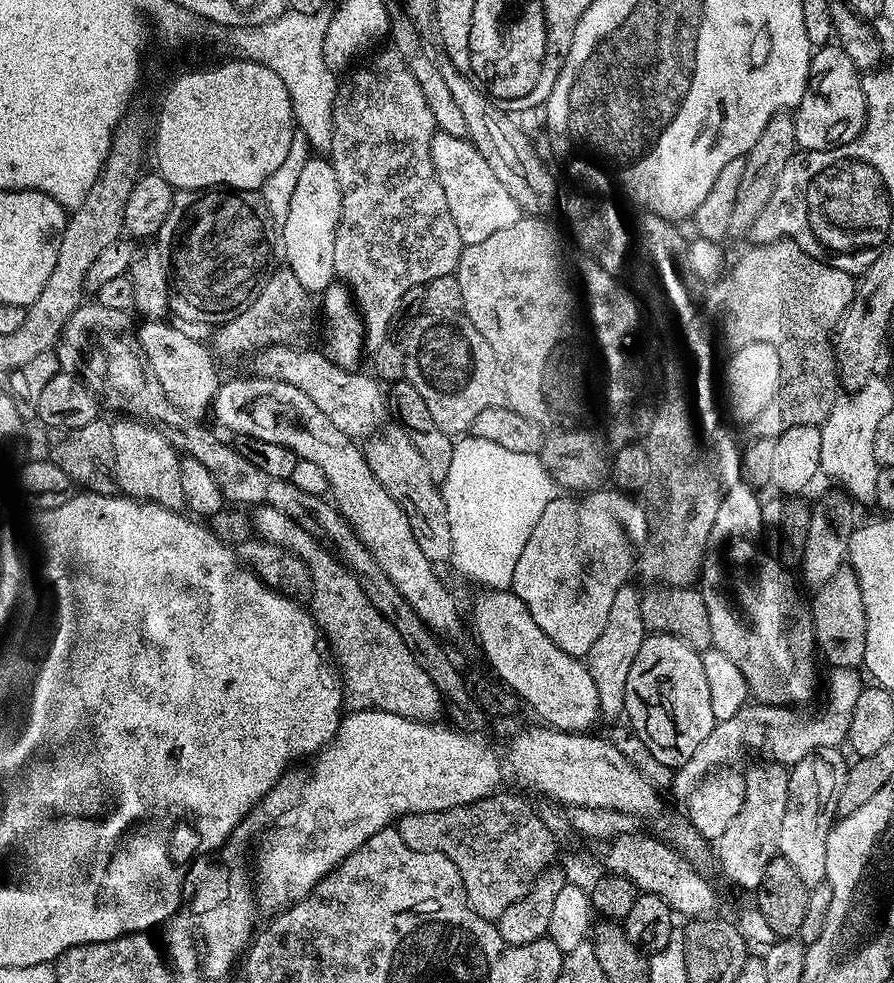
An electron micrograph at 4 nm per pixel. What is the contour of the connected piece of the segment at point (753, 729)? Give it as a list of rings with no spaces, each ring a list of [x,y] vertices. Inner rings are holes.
[[[838,667],[831,669],[832,677],[828,680],[828,705],[817,716],[807,720],[803,711],[783,704],[761,704],[749,702],[744,705],[734,718],[718,720],[714,730],[694,750],[694,758],[675,769],[672,780],[672,792],[680,798],[686,798],[704,781],[710,772],[723,769],[731,760],[736,760],[747,748],[756,752],[765,752],[765,757],[775,763],[791,766],[806,758],[806,754],[817,752],[819,748],[839,748],[847,741],[850,720],[854,714],[855,703],[866,686],[860,672],[854,668]]]

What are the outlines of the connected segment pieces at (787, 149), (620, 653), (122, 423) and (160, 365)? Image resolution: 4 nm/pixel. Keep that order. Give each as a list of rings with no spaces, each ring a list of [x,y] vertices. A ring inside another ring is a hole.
[[[787,111],[779,112],[766,124],[761,137],[754,142],[752,149],[743,157],[746,170],[742,174],[742,183],[730,217],[730,233],[733,237],[740,236],[743,232],[744,235],[751,233],[754,218],[758,218],[758,214],[762,214],[762,209],[766,207],[766,202],[770,202],[770,194],[774,194],[774,186],[782,175],[782,169],[797,151],[795,119]]]
[[[626,582],[614,594],[614,603],[610,605],[610,615],[606,617],[606,627],[598,634],[598,642],[590,646],[586,663],[590,678],[594,678],[594,686],[598,688],[598,706],[601,717],[606,721],[621,719],[624,716],[624,699],[626,698],[626,677],[630,674],[630,666],[634,666],[634,654],[638,654],[638,646],[642,646],[646,629],[642,622],[640,609],[641,593],[631,588]]]
[[[139,418],[123,419],[111,421],[117,489],[125,496],[149,500],[152,504],[180,512],[184,508],[181,453],[176,451],[176,447],[155,424]]]
[[[145,319],[144,325],[139,325],[138,335],[140,345],[150,362],[150,370],[158,378],[162,385],[162,390],[182,414],[193,418],[204,418],[209,415],[212,399],[216,397],[216,392],[220,389],[222,376],[216,373],[218,367],[209,345],[199,344],[188,332],[183,332],[180,328],[175,328],[172,324],[164,324],[163,319]]]

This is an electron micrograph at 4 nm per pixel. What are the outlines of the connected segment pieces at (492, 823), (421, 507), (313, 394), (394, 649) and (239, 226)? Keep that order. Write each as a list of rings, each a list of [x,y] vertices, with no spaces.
[[[493,794],[475,800],[472,804],[458,806],[441,812],[419,812],[403,816],[398,822],[398,830],[402,834],[402,842],[410,846],[410,850],[419,852],[441,852],[458,866],[458,874],[462,874],[464,893],[468,905],[482,918],[496,921],[514,902],[518,902],[534,886],[536,879],[550,866],[557,863],[556,838],[547,830],[535,812],[533,805],[520,796],[500,796]]]
[[[395,427],[388,433],[385,431],[375,442],[365,443],[364,457],[370,470],[374,470],[374,478],[378,478],[382,486],[386,486],[386,494],[390,494],[390,498],[394,498],[394,502],[402,506],[406,518],[410,518],[410,530],[414,530],[414,538],[422,554],[426,554],[426,558],[430,558],[433,565],[440,566],[443,560],[445,563],[452,558],[450,518],[446,518],[444,493],[441,485],[436,484],[434,478],[430,478],[430,470],[426,467],[422,454],[418,454],[418,446],[410,442],[403,427]]]
[[[279,346],[263,349],[258,356],[259,375],[298,386],[298,390],[303,390],[317,404],[318,410],[322,410],[322,414],[326,414],[326,418],[330,418],[330,422],[338,426],[338,430],[342,430],[353,440],[364,442],[375,437],[381,431],[380,423],[383,422],[384,415],[387,417],[390,412],[388,397],[381,381],[371,375],[363,376],[360,370],[339,368],[323,351],[304,351],[308,350]]]
[[[257,507],[251,513],[252,526],[255,535],[262,540],[269,540],[286,550],[290,550],[298,558],[306,562],[306,566],[312,575],[312,595],[310,597],[310,611],[316,626],[320,629],[323,639],[332,643],[331,651],[336,651],[335,659],[338,661],[338,671],[344,681],[344,703],[348,712],[361,712],[362,710],[374,710],[375,712],[389,712],[398,714],[402,718],[411,720],[423,720],[425,722],[436,722],[442,716],[442,701],[440,692],[434,686],[430,674],[414,662],[414,654],[406,650],[406,642],[398,638],[398,630],[378,614],[374,602],[366,598],[358,578],[349,568],[345,568],[336,559],[331,548],[325,546],[314,534],[302,530],[294,518],[282,514],[282,510],[273,508]]]
[[[223,186],[215,188],[202,188],[199,190],[180,190],[172,197],[172,205],[170,206],[170,214],[166,214],[166,222],[162,222],[158,233],[159,251],[164,257],[165,264],[168,265],[168,282],[170,285],[170,295],[168,297],[168,307],[171,315],[174,317],[181,316],[184,320],[189,320],[192,324],[212,324],[211,326],[219,326],[230,318],[234,318],[238,314],[242,314],[242,310],[246,310],[256,301],[258,294],[264,289],[264,282],[270,275],[270,267],[268,263],[272,260],[272,240],[268,235],[273,235],[272,220],[270,211],[266,208],[266,202],[263,201],[261,193],[256,190],[229,190]]]

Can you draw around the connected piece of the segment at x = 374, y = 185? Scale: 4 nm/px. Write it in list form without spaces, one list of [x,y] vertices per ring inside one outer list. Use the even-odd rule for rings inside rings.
[[[387,51],[381,56],[374,57],[365,68],[358,69],[345,84],[343,81],[337,87],[333,102],[333,142],[330,149],[330,163],[340,187],[340,221],[334,234],[336,276],[347,284],[359,311],[360,319],[364,321],[367,343],[373,344],[373,346],[379,346],[389,339],[388,331],[392,328],[392,319],[395,318],[396,311],[398,313],[401,311],[406,290],[423,288],[434,278],[453,275],[466,247],[458,234],[458,226],[454,226],[454,218],[450,218],[450,206],[446,206],[446,194],[442,194],[442,182],[438,182],[438,174],[434,174],[434,164],[430,158],[430,142],[436,137],[438,131],[434,122],[434,114],[430,114],[430,106],[426,106],[422,88],[418,86],[414,74],[410,74],[410,70],[399,52]]]

